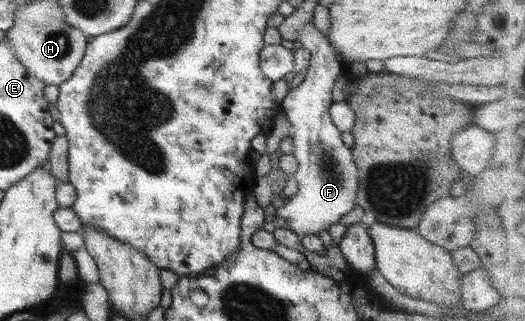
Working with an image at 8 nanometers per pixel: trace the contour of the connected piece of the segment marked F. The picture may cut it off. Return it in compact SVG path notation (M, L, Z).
M314 23L302 26L298 41L311 54L310 66L302 84L290 88L281 101L281 108L290 124L294 145L292 155L298 162L298 169L292 175L298 184L298 191L286 199L283 206L276 208L276 215L288 221L290 230L298 236L310 236L328 231L332 224L355 207L354 196L359 186L359 170L354 162L352 149L342 141L340 129L332 122L329 108L332 104L332 88L338 76L346 67L336 59L337 51Z

